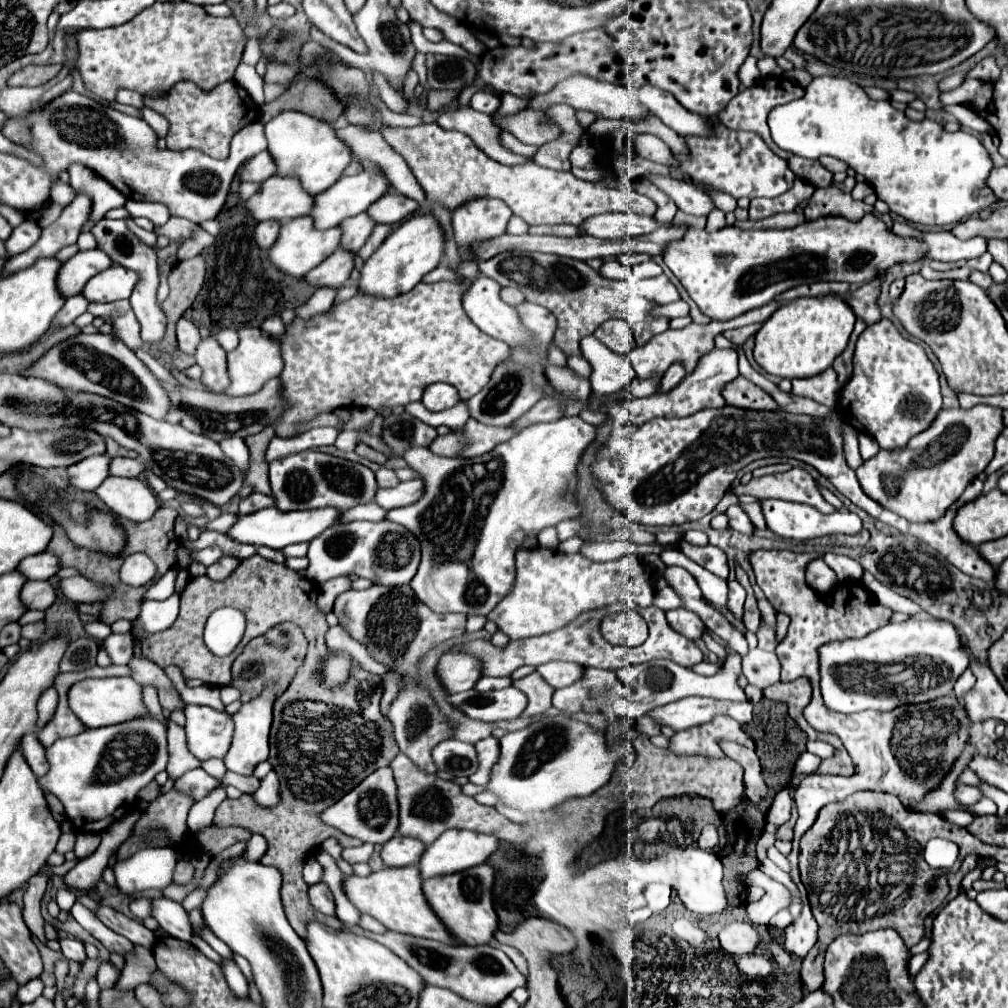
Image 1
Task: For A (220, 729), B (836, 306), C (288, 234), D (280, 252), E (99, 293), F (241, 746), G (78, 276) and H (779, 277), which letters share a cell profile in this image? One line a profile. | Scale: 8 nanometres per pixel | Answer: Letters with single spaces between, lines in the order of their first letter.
A
B
C D
E
F
G
H

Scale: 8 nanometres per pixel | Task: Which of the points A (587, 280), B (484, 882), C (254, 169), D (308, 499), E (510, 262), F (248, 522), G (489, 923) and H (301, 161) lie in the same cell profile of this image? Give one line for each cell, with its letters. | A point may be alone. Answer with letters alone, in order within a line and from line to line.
A E
B G
C
D
F
H

